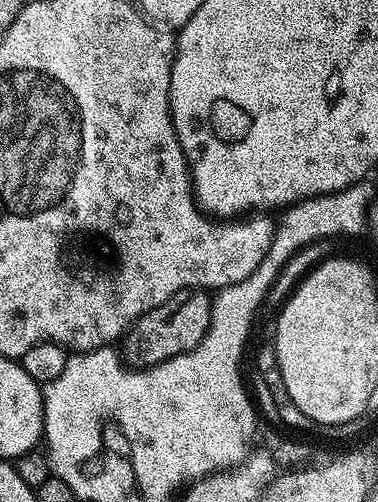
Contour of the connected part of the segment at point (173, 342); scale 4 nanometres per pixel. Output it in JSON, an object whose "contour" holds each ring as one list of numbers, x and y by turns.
{"contour":[[199,288,170,296,168,302,155,306,128,327,122,339,123,361,132,368,147,368,193,350,208,334,211,315,212,298]]}

